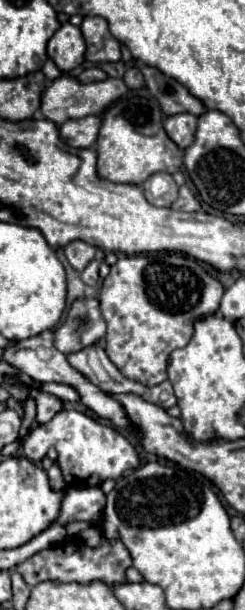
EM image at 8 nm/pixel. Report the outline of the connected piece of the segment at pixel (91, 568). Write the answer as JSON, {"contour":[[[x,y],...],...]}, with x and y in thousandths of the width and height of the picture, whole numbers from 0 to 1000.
{"contour":[[[416,880],[416,890],[400,897],[359,897],[343,890],[253,890],[237,897],[204,897],[180,903],[155,903],[98,923],[65,930],[65,936],[98,946],[98,952],[139,962],[171,952],[253,952],[253,956],[376,956],[376,952],[424,952],[441,959],[465,959],[473,952],[514,952],[514,933],[539,930],[539,913],[522,900],[506,900],[506,890],[490,884],[441,887]]]}

